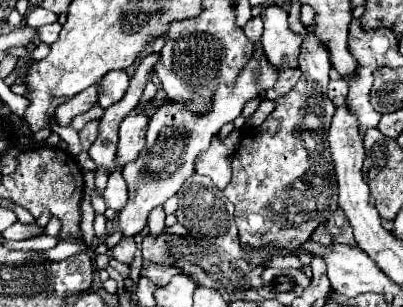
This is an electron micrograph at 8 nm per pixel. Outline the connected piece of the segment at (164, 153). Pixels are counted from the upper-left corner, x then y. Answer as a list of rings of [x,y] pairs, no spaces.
[[[259,44],[255,46],[255,54],[251,56],[251,60],[235,80],[235,86],[217,86],[211,98],[211,110],[207,114],[195,114],[183,102],[165,102],[155,110],[155,114],[149,120],[145,148],[141,150],[135,162],[123,168],[123,176],[129,186],[129,200],[125,208],[119,212],[119,228],[123,236],[135,236],[145,228],[149,212],[157,206],[163,206],[165,200],[179,192],[183,182],[195,172],[195,160],[201,152],[209,148],[211,140],[219,134],[219,130],[225,124],[233,122],[243,112],[249,100],[273,88],[277,82],[277,74],[279,68],[267,62],[263,46]]]

